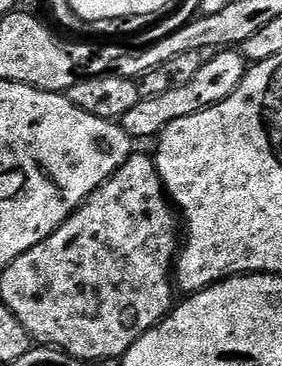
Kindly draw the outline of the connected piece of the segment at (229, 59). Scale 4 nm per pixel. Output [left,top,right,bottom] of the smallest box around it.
[122,47,249,139]

